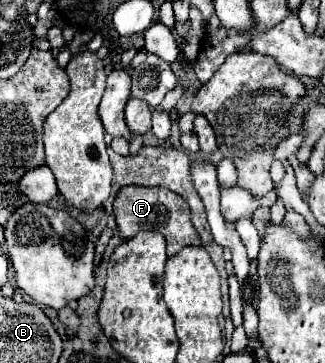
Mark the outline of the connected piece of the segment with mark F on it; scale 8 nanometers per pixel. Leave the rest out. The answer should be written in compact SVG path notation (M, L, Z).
M124 186L114 198L114 218L124 238L136 236L140 230L158 230L168 244L168 256L174 256L186 246L200 246L200 236L190 222L188 202L168 188Z

